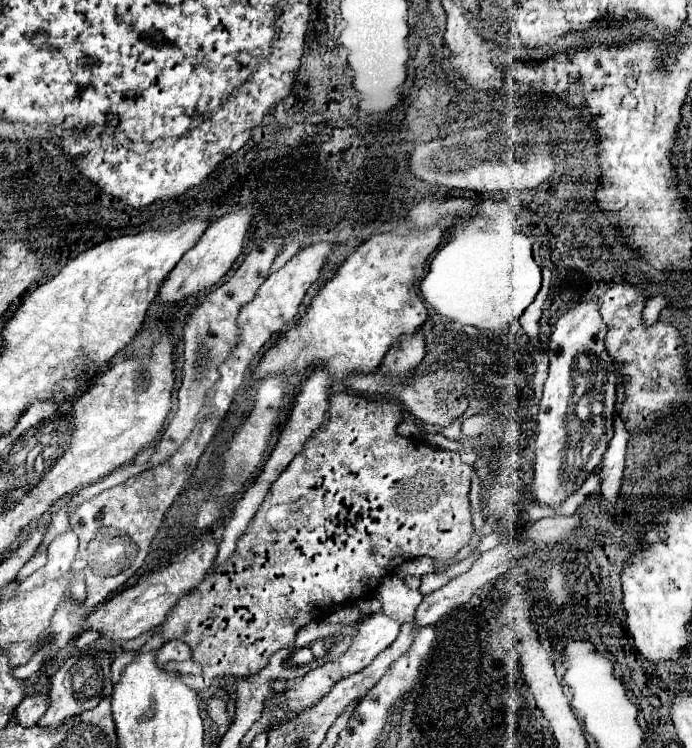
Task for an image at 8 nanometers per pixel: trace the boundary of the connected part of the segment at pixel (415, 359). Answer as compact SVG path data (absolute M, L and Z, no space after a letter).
M421 330L401 336L399 342L389 348L381 366L387 374L407 374L413 370L425 356L425 336Z

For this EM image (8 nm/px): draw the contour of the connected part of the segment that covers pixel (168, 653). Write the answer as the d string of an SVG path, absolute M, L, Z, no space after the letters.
M169 640L161 652L159 652L159 662L183 662L191 658L191 648L183 640Z

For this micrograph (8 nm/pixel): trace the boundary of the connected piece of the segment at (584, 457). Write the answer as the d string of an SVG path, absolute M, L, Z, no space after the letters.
M585 300L577 304L573 310L567 310L555 324L555 332L551 334L549 344L549 378L543 386L543 396L539 402L537 414L537 434L535 434L535 468L533 482L529 486L533 498L541 506L561 508L561 504L581 488L587 476L601 464L601 458L607 450L609 440L613 438L613 412L615 412L615 368L611 358L607 356L603 338L607 334L607 326L599 312L599 300Z

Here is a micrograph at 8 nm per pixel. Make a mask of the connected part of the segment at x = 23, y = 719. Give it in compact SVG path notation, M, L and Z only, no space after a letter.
M33 694L23 698L23 702L15 708L15 718L21 726L33 726L45 714L49 708L49 696L47 694Z

